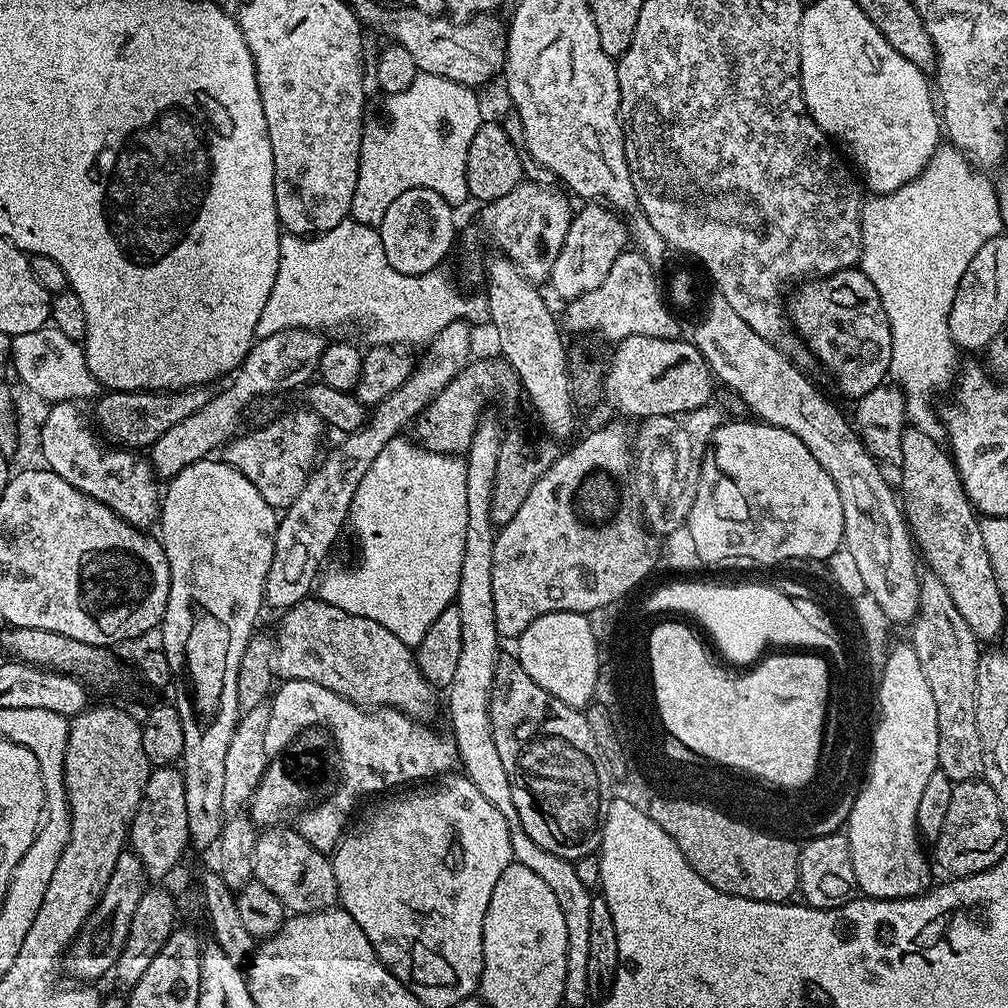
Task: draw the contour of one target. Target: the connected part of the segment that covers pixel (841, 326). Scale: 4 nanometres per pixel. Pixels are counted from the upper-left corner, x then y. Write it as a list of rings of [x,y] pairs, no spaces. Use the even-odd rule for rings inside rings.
[[[853,266],[809,279],[804,286],[804,292],[790,304],[790,323],[796,335],[846,395],[859,398],[870,394],[885,383],[892,357],[890,322],[874,282]]]

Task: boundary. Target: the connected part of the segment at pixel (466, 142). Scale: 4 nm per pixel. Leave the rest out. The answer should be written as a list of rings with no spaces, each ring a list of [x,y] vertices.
[[[420,72],[402,94],[383,101],[388,124],[368,122],[364,125],[351,219],[379,226],[391,202],[414,187],[437,191],[453,206],[469,199],[466,154],[482,123],[480,100],[472,92],[475,91],[467,84]]]

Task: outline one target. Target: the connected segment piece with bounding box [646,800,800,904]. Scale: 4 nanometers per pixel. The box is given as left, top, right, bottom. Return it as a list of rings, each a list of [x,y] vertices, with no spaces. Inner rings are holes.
[[[656,800],[656,804],[647,801],[646,810],[670,838],[682,850],[686,862],[710,886],[722,890],[738,898],[750,898],[758,902],[774,902],[782,904],[791,901],[800,887],[800,848],[792,840],[784,836],[771,836],[768,830],[748,832],[748,828],[740,828],[740,824],[732,824],[732,820],[724,820],[724,816],[716,816],[716,812],[708,812],[708,808],[696,808],[694,804],[676,804],[676,800]]]

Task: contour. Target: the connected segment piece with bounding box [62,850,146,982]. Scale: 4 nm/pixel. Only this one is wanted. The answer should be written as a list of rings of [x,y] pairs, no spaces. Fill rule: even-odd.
[[[125,850],[118,862],[114,862],[114,874],[110,874],[110,882],[106,882],[106,890],[88,915],[87,924],[64,954],[62,968],[76,979],[73,981],[96,982],[92,980],[100,980],[115,969],[122,946],[126,946],[126,934],[130,934],[130,918],[134,918],[138,898],[142,898],[145,890],[146,877],[142,862],[135,852]]]

